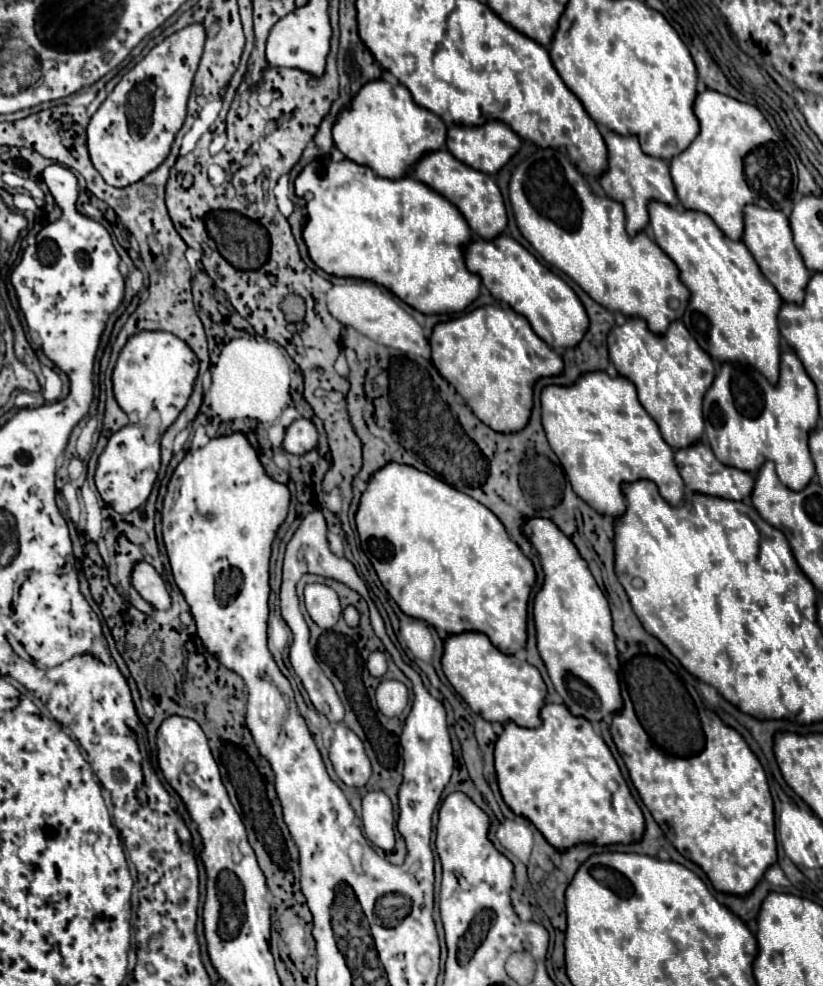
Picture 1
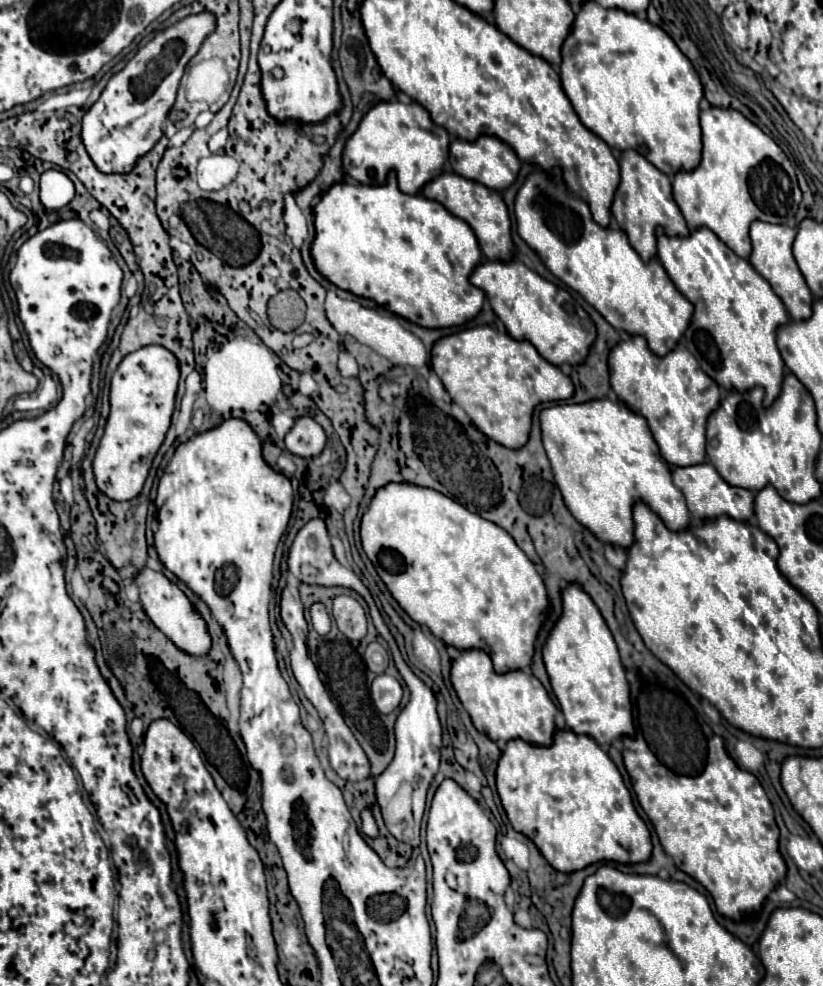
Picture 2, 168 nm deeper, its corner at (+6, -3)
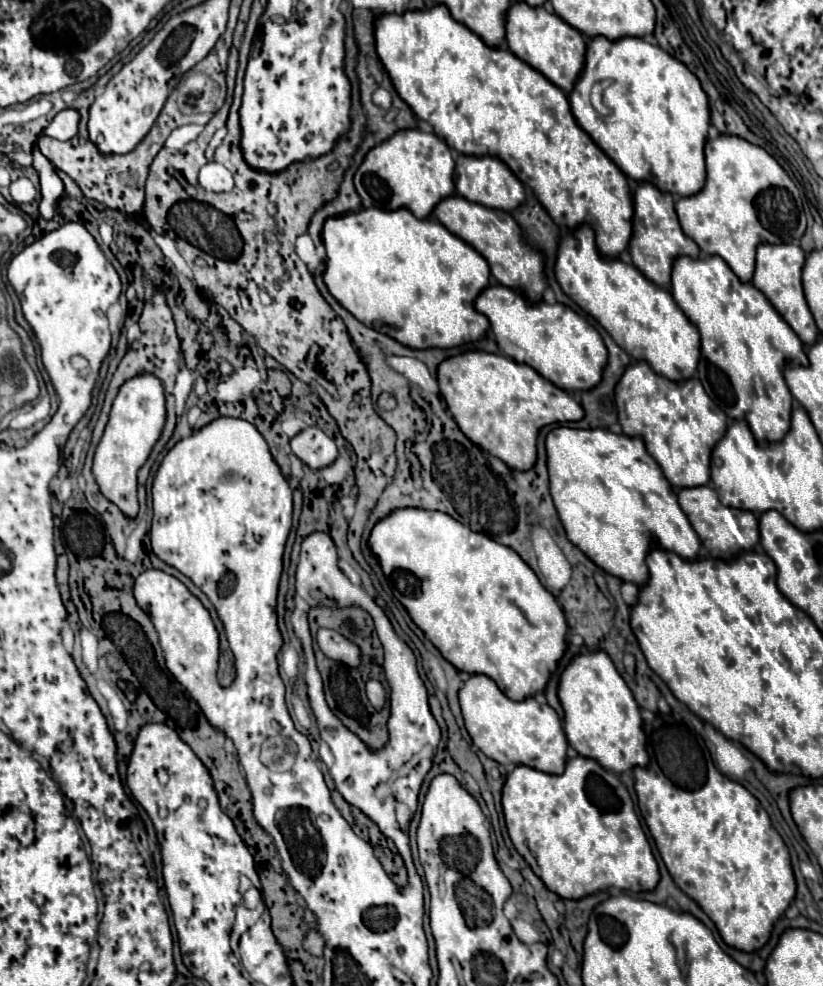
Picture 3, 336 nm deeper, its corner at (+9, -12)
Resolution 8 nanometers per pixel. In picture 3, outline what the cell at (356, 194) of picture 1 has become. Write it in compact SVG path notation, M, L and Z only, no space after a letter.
M360 209L356 213L328 219L324 223L322 241L328 255L324 271L328 291L366 327L378 331L390 329L390 333L384 335L410 349L450 349L464 343L474 343L486 335L490 323L482 313L476 313L474 299L490 285L490 267L486 259L474 251L474 247L446 231L442 223L418 219L408 209Z

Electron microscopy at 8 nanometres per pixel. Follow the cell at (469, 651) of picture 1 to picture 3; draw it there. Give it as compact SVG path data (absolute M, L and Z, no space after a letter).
M472 675L460 689L460 707L464 725L472 743L490 759L506 765L526 765L548 775L562 775L566 769L568 741L560 725L558 713L540 703L536 697L524 701L510 701L496 683L486 675Z

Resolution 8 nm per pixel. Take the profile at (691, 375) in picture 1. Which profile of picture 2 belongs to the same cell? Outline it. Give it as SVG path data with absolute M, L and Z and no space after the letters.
M629 336L609 352L609 372L611 372L611 386L615 394L631 410L647 418L647 424L659 446L659 452L669 464L691 466L705 460L705 422L707 422L707 416L719 406L721 390L717 382L713 382L701 370L701 366L697 366L697 360L693 358L693 354L689 354L689 350L685 350L683 344L677 344L667 356L657 356L649 350L643 336Z

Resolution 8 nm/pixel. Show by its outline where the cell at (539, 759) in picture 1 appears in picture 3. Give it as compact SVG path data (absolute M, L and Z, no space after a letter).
M568 759L564 775L548 775L524 765L516 767L506 779L502 807L516 851L526 859L526 863L544 881L544 885L558 897L582 899L582 895L592 895L608 887L618 887L634 893L656 889L660 881L658 863L642 831L630 793L618 775L602 769L598 763L594 763L594 759Z

